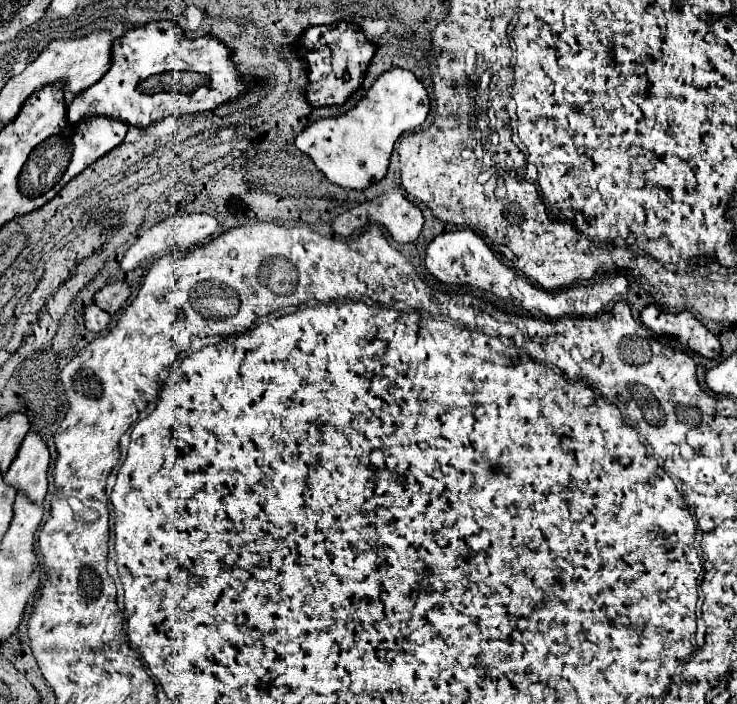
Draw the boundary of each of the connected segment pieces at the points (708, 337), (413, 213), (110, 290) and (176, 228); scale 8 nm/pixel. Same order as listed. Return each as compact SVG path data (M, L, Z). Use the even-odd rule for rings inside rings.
M649 304L641 312L641 322L659 336L667 334L677 338L683 346L687 346L699 356L711 360L721 358L721 344L717 336L711 334L691 312L669 314L669 312L661 312L655 304Z
M387 192L387 194L381 194L377 196L375 200L371 202L363 202L359 206L355 206L353 210L347 210L343 214L339 214L335 220L333 220L333 230L339 234L339 236L351 236L355 230L367 226L367 224L383 224L391 238L399 244L405 244L405 242L415 242L421 228L423 228L423 214L421 210L409 202L401 192Z
M115 282L115 284L107 284L105 288L101 288L95 294L95 304L99 308L103 308L109 314L115 314L117 310L121 310L127 302L127 298L131 296L131 288L125 282Z
M189 214L189 216L171 216L169 220L165 222L159 222L157 226L153 226L149 232L145 232L123 256L121 260L121 270L123 272L131 272L135 270L143 258L153 258L157 254L163 254L167 250L187 250L195 244L201 244L201 242L207 242L213 238L215 230L217 230L217 220L211 216L211 214Z

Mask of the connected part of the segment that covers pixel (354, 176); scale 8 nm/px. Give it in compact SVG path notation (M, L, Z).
M393 68L383 72L365 98L345 114L309 124L297 136L295 146L313 158L315 166L327 176L329 182L343 188L365 190L387 174L395 140L405 130L421 126L427 114L429 96L421 80L417 80L409 70Z

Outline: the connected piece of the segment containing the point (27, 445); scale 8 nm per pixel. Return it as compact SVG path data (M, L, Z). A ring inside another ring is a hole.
M29 432L21 442L17 458L9 466L3 480L17 492L25 494L31 502L41 504L49 484L47 468L49 468L49 450L39 438L39 434Z

